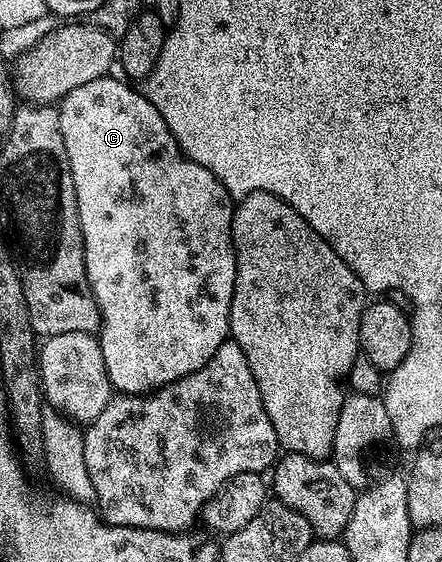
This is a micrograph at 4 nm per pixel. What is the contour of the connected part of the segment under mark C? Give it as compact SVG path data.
M108 75L101 79L93 79L93 83L81 83L81 87L73 87L73 91L63 96L57 108L61 123L61 139L65 139L65 151L77 195L77 215L83 236L85 275L99 308L100 322L97 336L101 356L105 358L105 371L109 375L111 388L116 394L142 395L153 393L156 389L205 367L205 363L213 359L217 347L221 347L221 343L229 339L231 332L229 311L233 303L235 286L235 244L231 238L235 205L229 191L225 191L225 187L215 178L213 171L205 171L201 163L193 163L193 159L189 159L180 151L177 139L169 131L165 119L161 119L161 111L157 111L157 107L153 107L153 103L149 103L149 99L144 97L138 88L132 87L126 80L123 81L118 81L115 75Z

